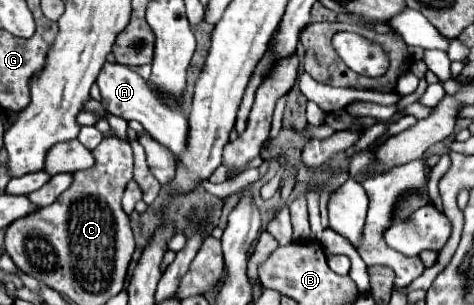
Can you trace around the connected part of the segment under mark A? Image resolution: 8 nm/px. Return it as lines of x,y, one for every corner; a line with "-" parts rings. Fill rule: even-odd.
105,62
103,70
99,72
97,78
97,86
101,90
101,102
105,106
107,112
121,116
125,120
137,120
143,124
143,128
163,146
167,146
171,152
175,154
183,154
183,150
187,148
187,118
179,108
173,108
169,104
165,104
155,92
153,88
149,88
149,84
137,74
133,72
129,66
121,66
121,64
111,64

